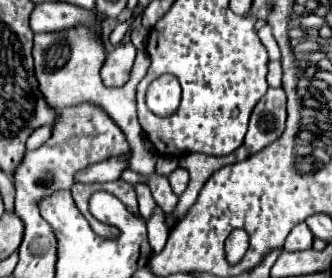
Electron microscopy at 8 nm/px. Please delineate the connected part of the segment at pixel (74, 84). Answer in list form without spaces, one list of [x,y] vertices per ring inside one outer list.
[[[77,27],[71,31],[59,31],[59,33],[39,33],[33,39],[33,59],[35,59],[35,77],[39,83],[39,91],[45,97],[45,103],[53,111],[61,111],[65,107],[75,107],[79,103],[91,103],[101,107],[113,121],[115,125],[125,133],[129,147],[131,147],[131,157],[129,157],[129,169],[139,173],[141,177],[147,179],[147,185],[153,193],[153,199],[165,213],[173,213],[179,197],[171,191],[169,181],[165,175],[159,175],[155,171],[155,161],[157,153],[153,145],[143,137],[143,129],[137,119],[137,85],[146,75],[151,64],[150,57],[146,50],[138,50],[131,69],[130,79],[123,87],[105,87],[99,77],[99,69],[105,59],[103,43],[101,39],[85,27]]]

